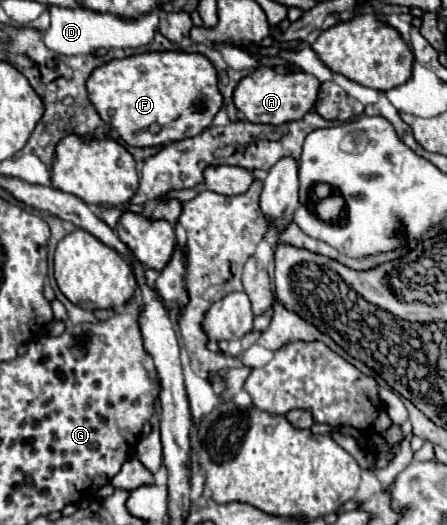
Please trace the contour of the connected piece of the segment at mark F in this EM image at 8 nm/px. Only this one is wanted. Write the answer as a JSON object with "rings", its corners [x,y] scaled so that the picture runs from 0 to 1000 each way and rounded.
{"rings":[[[345,97],[313,101],[277,112],[251,112],[246,120],[206,135],[192,154],[206,200],[233,234],[242,234],[286,276],[300,280],[349,280],[385,269],[407,269],[438,261],[474,238],[479,219],[497,204],[497,181],[483,166],[479,124],[443,101],[389,101],[389,97]]]}

